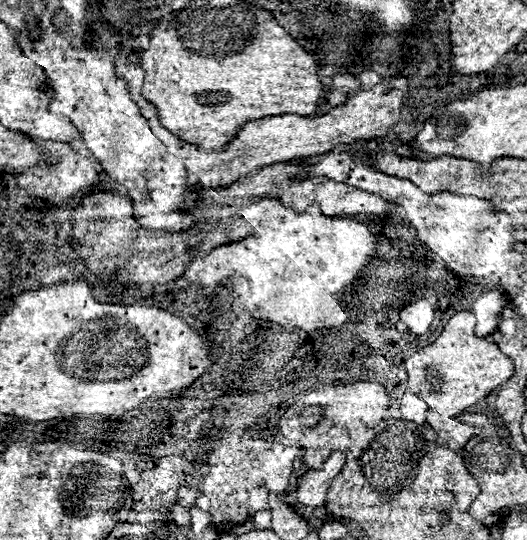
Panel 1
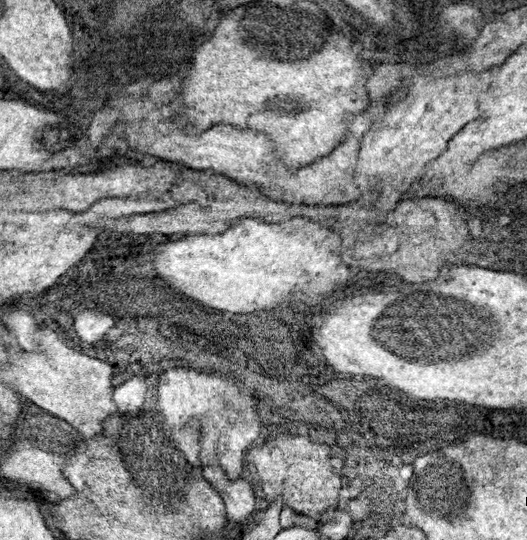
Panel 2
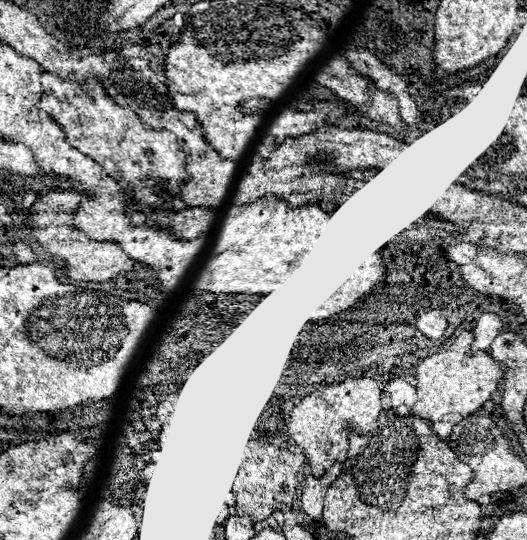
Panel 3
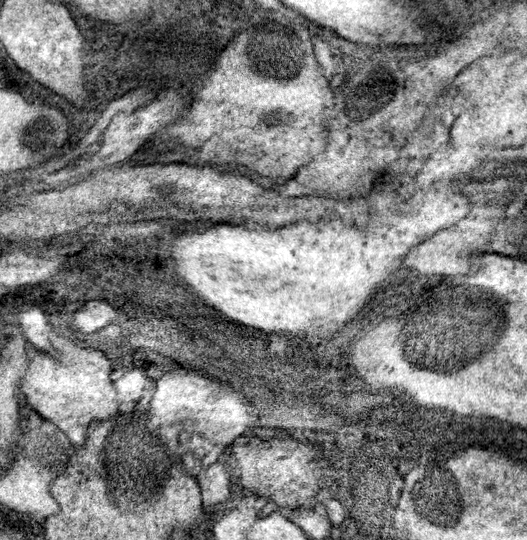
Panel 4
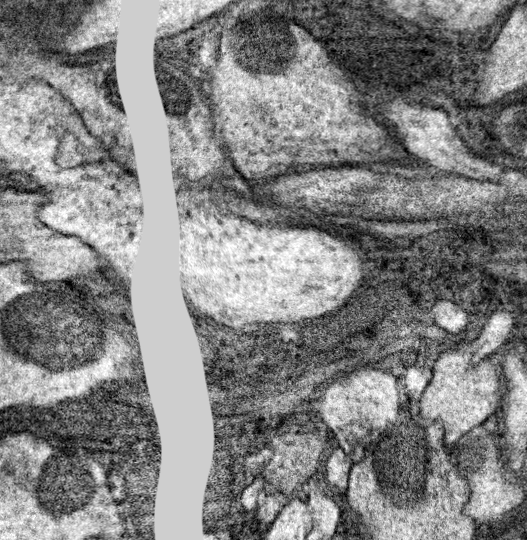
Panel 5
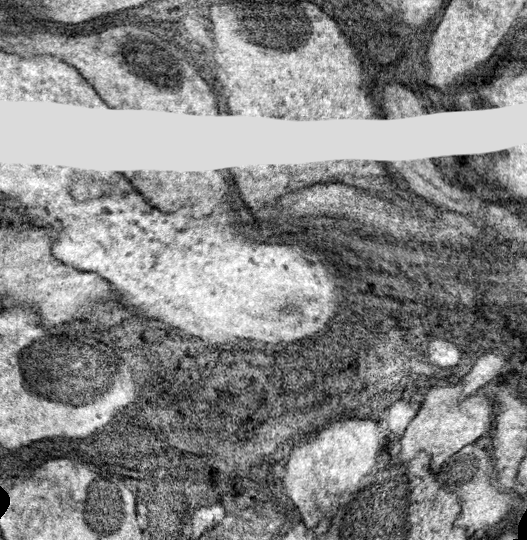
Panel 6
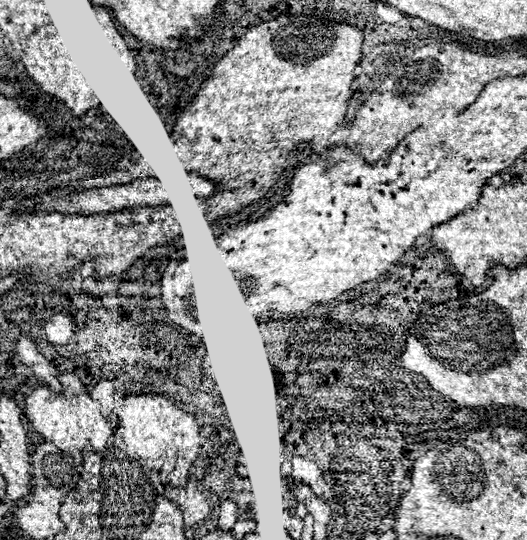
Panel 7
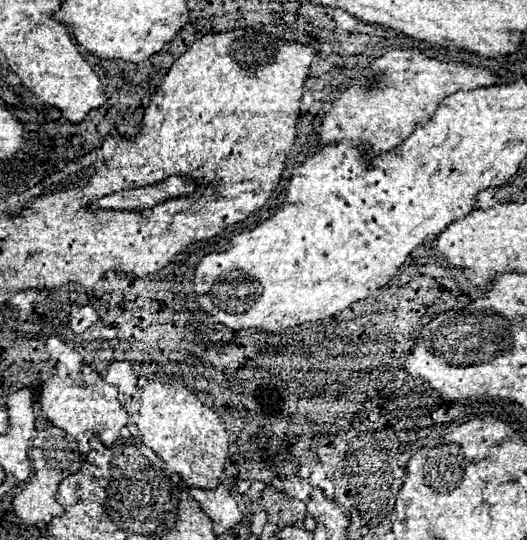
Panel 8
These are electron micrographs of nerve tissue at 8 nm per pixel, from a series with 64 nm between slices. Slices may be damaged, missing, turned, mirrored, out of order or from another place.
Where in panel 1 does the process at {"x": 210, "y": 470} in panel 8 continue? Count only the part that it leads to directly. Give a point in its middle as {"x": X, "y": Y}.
{"x": 328, "y": 411}

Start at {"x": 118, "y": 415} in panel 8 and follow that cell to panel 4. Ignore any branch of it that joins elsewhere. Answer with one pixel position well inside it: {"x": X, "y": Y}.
{"x": 70, "y": 389}

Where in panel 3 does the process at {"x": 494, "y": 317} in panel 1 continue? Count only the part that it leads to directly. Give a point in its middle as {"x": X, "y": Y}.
{"x": 489, "y": 326}

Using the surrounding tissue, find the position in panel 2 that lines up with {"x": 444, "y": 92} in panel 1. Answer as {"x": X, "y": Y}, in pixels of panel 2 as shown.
{"x": 70, "y": 104}

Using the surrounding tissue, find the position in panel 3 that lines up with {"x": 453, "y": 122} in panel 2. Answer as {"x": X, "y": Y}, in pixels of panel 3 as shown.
{"x": 62, "y": 113}

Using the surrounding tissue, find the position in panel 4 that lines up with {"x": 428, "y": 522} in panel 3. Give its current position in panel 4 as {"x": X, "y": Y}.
{"x": 92, "y": 529}

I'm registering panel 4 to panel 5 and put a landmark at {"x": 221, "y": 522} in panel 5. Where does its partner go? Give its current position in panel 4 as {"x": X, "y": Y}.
{"x": 364, "y": 537}

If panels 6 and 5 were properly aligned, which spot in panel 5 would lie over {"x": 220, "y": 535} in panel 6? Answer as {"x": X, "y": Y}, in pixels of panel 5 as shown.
{"x": 272, "y": 473}

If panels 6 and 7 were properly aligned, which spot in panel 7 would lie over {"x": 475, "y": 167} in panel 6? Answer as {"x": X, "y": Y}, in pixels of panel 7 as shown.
{"x": 54, "y": 140}

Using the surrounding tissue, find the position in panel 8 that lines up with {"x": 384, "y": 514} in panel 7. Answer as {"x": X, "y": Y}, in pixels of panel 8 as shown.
{"x": 387, "y": 512}

